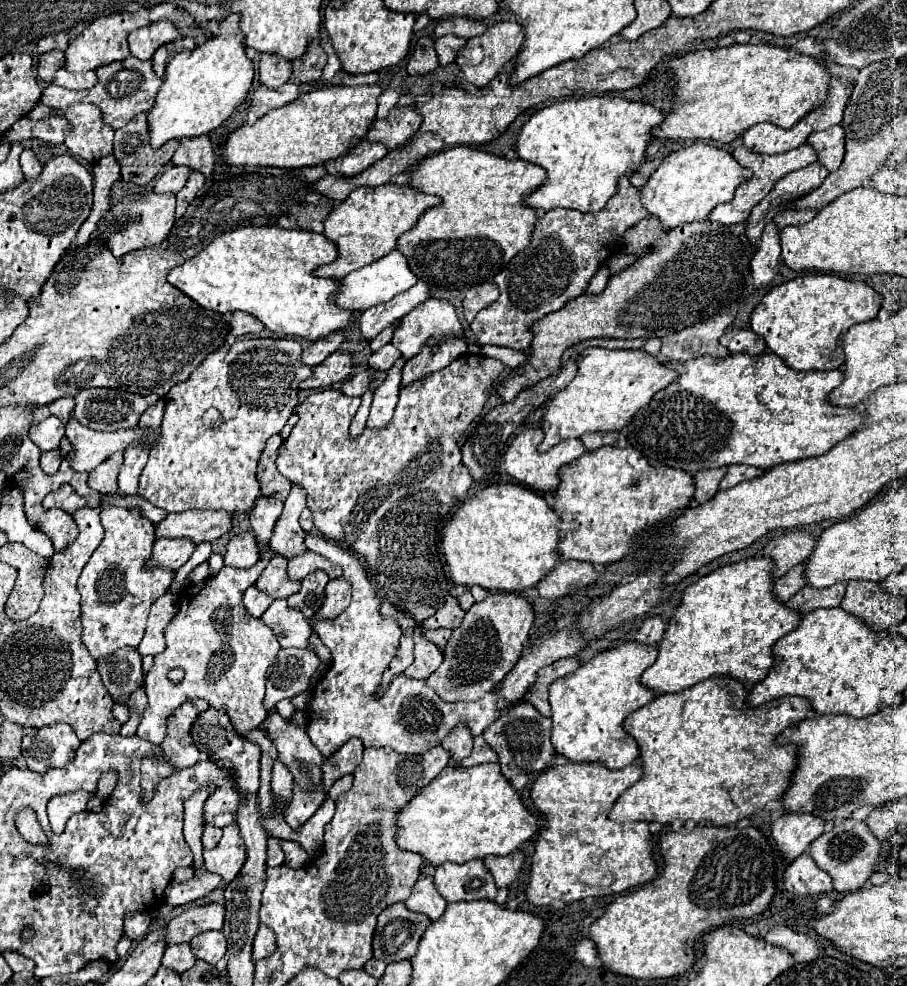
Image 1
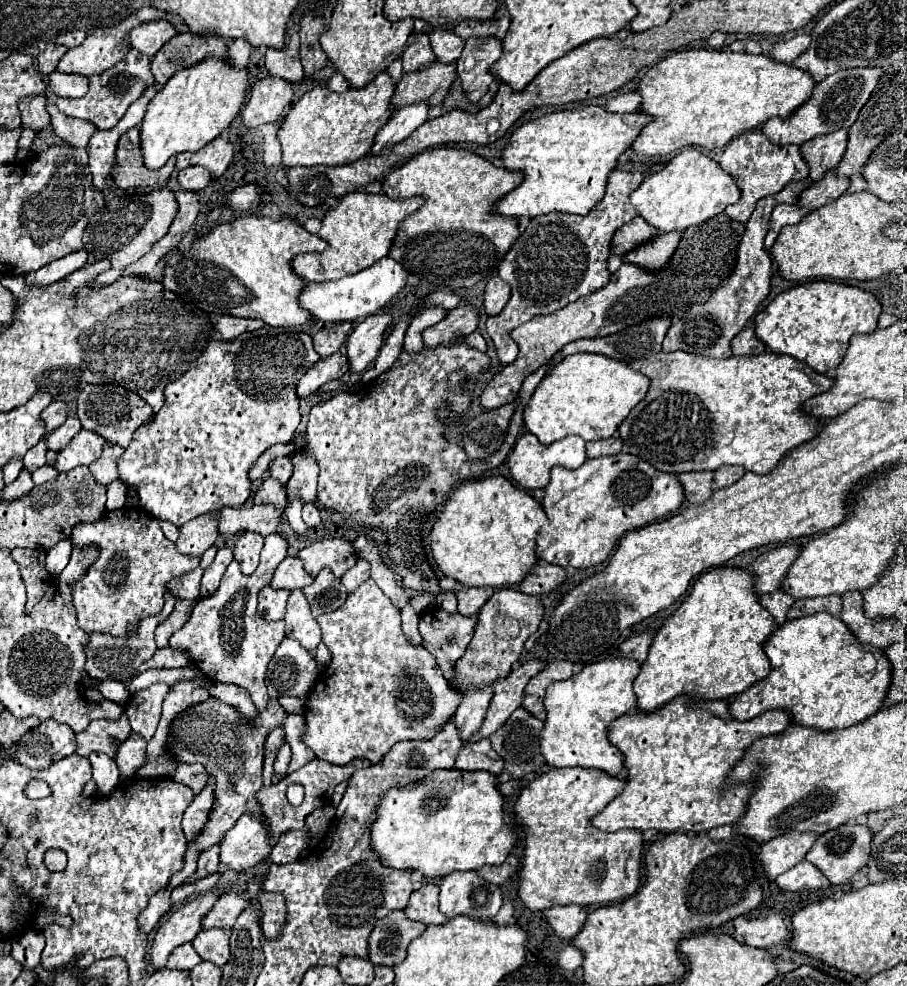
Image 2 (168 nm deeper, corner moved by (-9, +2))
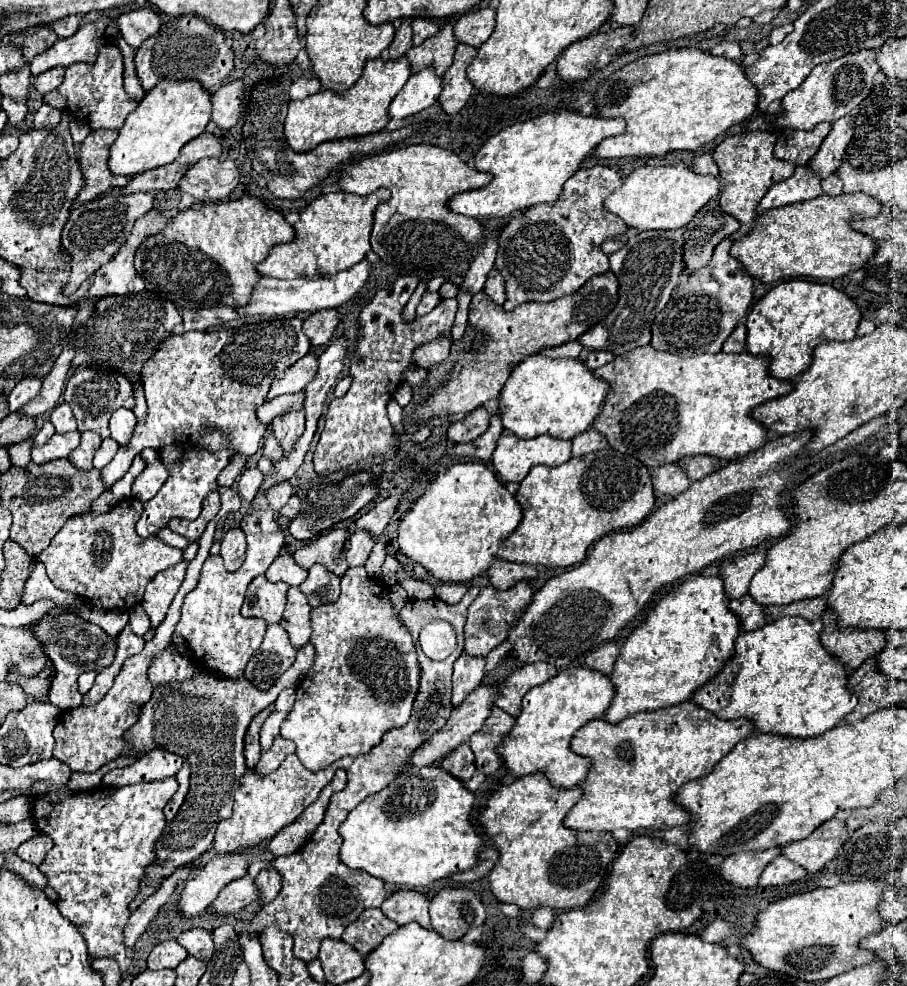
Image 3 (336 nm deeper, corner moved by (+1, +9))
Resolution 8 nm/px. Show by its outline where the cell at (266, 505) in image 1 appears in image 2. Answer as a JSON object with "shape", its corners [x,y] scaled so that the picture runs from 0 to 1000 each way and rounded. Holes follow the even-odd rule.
{"shape":[[[295,484],[295,486],[291,486],[291,488],[282,494],[278,506],[280,506],[282,512],[300,510],[302,514],[307,514],[307,518],[313,518],[313,512],[315,512],[315,494],[309,492],[304,486]]]}

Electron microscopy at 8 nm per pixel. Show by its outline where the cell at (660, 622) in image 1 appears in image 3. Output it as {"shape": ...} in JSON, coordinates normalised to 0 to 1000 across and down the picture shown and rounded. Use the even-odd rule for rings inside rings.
{"shape":[[[668,651],[646,667],[646,675],[673,684],[677,680],[677,673],[679,673],[681,665],[684,665],[684,653]]]}

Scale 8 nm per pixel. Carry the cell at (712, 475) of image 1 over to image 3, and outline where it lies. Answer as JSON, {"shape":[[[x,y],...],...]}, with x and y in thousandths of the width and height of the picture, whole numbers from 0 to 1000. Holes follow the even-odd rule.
{"shape":[[[732,471],[725,475],[717,475],[719,491],[723,501],[736,501],[736,503],[748,503],[754,499],[763,489],[759,487],[756,477],[750,471]]]}

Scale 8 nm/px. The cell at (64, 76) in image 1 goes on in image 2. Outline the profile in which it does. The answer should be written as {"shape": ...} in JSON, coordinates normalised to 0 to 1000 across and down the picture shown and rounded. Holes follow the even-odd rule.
{"shape":[[[55,74],[53,86],[64,98],[90,98],[97,92],[97,78],[93,76],[73,76],[73,74]]]}

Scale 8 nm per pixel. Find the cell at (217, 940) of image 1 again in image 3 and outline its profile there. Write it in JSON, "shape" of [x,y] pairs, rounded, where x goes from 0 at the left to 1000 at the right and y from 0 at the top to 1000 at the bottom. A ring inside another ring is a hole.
{"shape":[[[212,941],[201,945],[196,951],[196,957],[207,963],[209,970],[221,972],[221,974],[232,974],[236,968],[236,953],[234,947],[225,941]]]}

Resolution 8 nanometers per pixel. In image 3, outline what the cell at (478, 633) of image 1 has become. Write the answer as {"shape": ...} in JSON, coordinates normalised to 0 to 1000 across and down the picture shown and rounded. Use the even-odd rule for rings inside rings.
{"shape":[[[571,590],[560,598],[547,598],[545,594],[534,594],[523,613],[516,617],[516,629],[512,635],[512,663],[529,667],[538,665],[542,657],[547,657],[560,647],[560,641],[571,631],[573,623],[578,621],[578,617],[582,617],[584,611],[587,611],[587,598],[582,590]]]}

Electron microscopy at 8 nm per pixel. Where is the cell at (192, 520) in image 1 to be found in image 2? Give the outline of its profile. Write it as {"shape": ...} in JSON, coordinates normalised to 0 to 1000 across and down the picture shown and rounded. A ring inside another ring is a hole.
{"shape":[[[280,512],[276,516],[245,514],[243,522],[245,524],[240,526],[240,539],[245,545],[256,545],[267,539],[280,539],[293,545],[302,541],[313,526],[313,520],[298,512]]]}

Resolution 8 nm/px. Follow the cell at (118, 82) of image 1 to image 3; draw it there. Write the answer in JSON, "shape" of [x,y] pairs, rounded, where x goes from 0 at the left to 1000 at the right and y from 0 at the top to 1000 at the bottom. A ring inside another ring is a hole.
{"shape":[[[119,45],[110,49],[110,59],[106,59],[106,65],[79,65],[73,69],[73,79],[62,89],[64,95],[73,99],[73,112],[79,120],[93,122],[99,126],[101,132],[108,130],[126,130],[132,132],[137,128],[139,118],[152,108],[148,101],[143,101],[135,87],[135,53],[126,45]]]}

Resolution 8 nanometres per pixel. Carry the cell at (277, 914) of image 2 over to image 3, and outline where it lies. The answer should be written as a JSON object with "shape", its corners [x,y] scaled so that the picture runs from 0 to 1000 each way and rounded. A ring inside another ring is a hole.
{"shape":[[[293,880],[293,882],[289,882],[284,888],[282,888],[282,892],[280,892],[280,899],[284,901],[284,905],[287,905],[287,919],[293,919],[295,915],[300,915],[304,909],[307,909],[307,905],[309,905],[309,895],[311,895],[311,890],[309,890],[309,886],[304,886],[304,882],[300,882],[300,880]]]}

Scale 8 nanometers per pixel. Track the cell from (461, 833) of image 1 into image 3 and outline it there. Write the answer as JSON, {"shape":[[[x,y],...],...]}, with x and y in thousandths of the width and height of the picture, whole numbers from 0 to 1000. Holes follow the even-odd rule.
{"shape":[[[452,777],[434,791],[434,795],[406,807],[384,826],[375,838],[375,848],[379,852],[375,872],[386,880],[404,882],[406,886],[443,901],[470,899],[472,895],[496,888],[505,882],[523,880],[529,874],[527,866],[534,856],[534,850],[520,836],[523,813],[525,807],[512,797],[512,793],[496,783],[490,783],[487,777]]]}

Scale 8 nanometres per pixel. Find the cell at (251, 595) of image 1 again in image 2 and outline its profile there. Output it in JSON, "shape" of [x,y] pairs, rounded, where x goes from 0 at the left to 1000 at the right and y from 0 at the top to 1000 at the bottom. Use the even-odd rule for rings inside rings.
{"shape":[[[293,593],[284,603],[284,624],[300,630],[313,628],[318,603],[318,597],[300,597],[298,593]]]}

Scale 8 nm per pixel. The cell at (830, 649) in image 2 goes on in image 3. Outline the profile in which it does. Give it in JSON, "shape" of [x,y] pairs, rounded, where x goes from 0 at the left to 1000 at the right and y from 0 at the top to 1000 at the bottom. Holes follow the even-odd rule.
{"shape":[[[864,625],[856,631],[849,631],[836,639],[818,641],[811,647],[811,663],[798,675],[798,680],[787,686],[781,694],[765,702],[765,712],[783,720],[787,726],[807,730],[807,728],[827,728],[838,742],[895,748],[908,744],[931,730],[933,724],[946,714],[946,706],[935,698],[935,682],[922,665],[908,657],[904,651],[904,631],[893,631],[882,625]]]}

